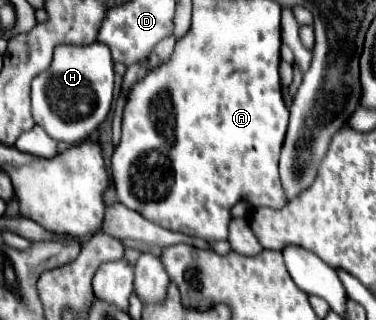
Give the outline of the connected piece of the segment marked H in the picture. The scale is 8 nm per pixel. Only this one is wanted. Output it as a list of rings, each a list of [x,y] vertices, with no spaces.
[[[101,43],[59,45],[53,63],[31,85],[31,113],[39,127],[57,143],[75,145],[87,139],[105,121],[113,101],[113,61]]]

